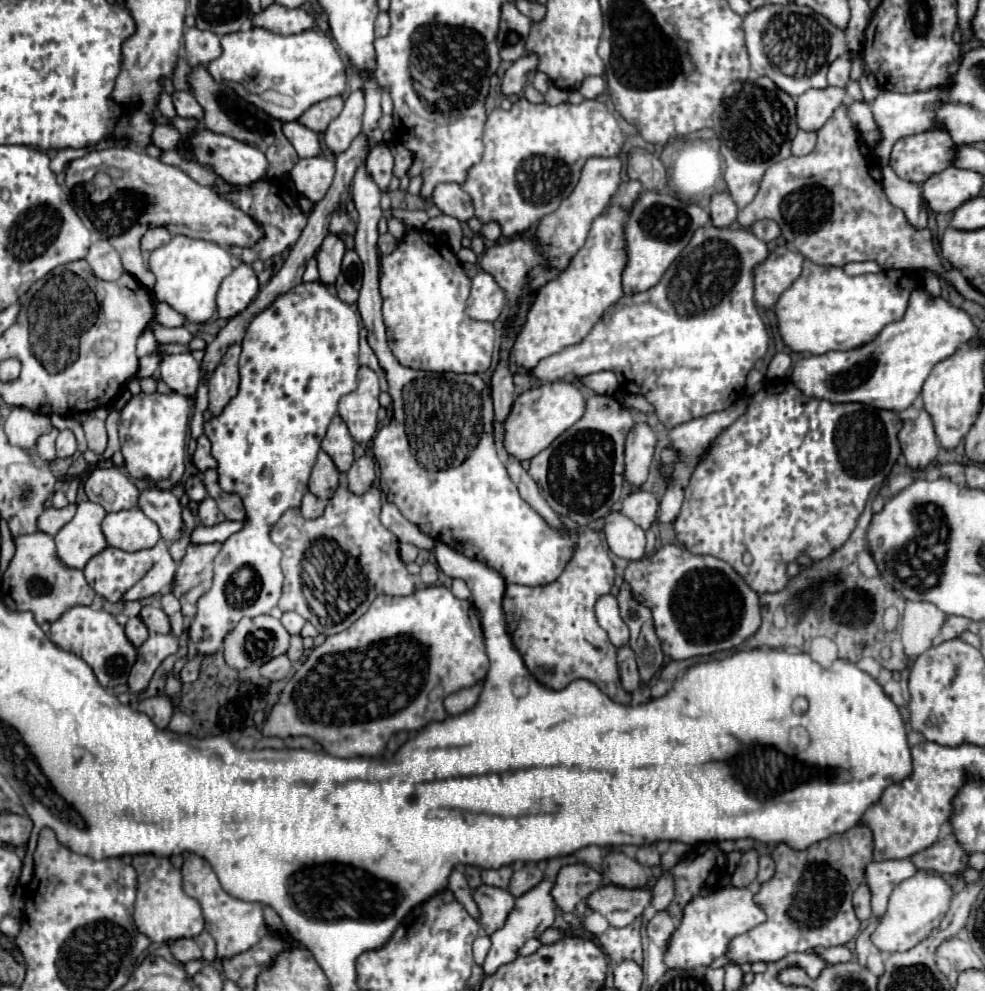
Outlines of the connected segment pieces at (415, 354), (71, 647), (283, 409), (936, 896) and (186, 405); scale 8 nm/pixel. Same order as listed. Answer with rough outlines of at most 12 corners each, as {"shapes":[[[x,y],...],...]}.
{"shapes":[[[408,229],[380,257],[404,367],[478,375],[496,329],[466,315],[450,247]],[[78,605],[50,639],[82,655],[106,689],[124,685],[136,647],[110,613]],[[322,283],[256,315],[204,423],[244,527],[190,639],[224,647],[282,595],[272,525],[356,389],[360,315]],[[920,871],[896,885],[870,941],[908,951],[952,901],[946,875]],[[140,393],[118,431],[126,471],[172,489],[186,463],[188,397]]]}

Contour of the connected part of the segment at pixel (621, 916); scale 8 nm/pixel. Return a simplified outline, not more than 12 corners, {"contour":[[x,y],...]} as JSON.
{"contour":[[608,883],[586,899],[610,925],[626,927],[652,901],[648,887]]}

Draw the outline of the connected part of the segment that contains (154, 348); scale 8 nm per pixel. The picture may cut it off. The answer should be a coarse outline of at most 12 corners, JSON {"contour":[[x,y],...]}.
{"contour":[[150,329],[138,339],[138,357],[160,355],[160,343]]}

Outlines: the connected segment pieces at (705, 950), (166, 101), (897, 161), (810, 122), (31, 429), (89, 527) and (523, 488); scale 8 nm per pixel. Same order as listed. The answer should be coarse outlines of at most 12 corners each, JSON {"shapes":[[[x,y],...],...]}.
{"shapes":[[[750,889],[696,895],[664,949],[668,969],[708,967],[766,921]],[[162,93],[158,109],[166,119],[176,117],[168,93]],[[946,131],[898,139],[890,167],[912,183],[954,165]],[[844,87],[808,89],[796,123],[818,131],[846,99]],[[12,407],[4,421],[10,445],[24,451],[54,427],[48,415]],[[84,501],[54,537],[66,565],[84,569],[108,547],[106,511]],[[508,459],[508,473],[520,497],[560,531],[560,517],[548,507],[520,461]]]}

